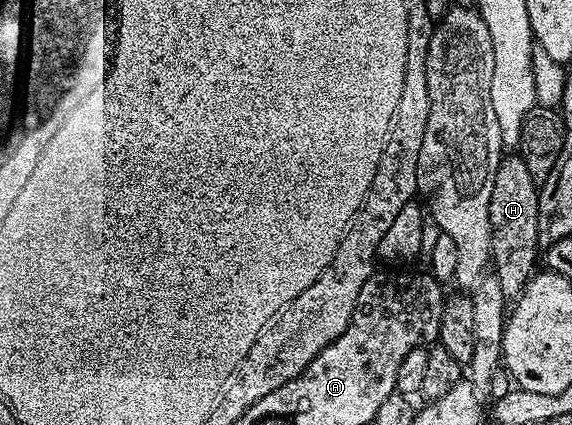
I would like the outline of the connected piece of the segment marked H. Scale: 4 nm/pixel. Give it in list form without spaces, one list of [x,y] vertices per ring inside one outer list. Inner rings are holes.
[[[512,152],[503,157],[489,200],[490,254],[493,269],[496,268],[494,276],[500,281],[500,290],[508,302],[517,301],[522,294],[535,271],[536,256],[540,254],[539,228],[536,227],[539,212],[537,187],[520,155]]]

